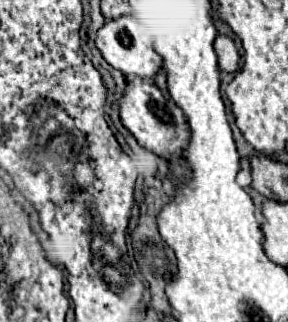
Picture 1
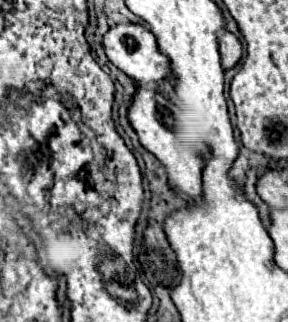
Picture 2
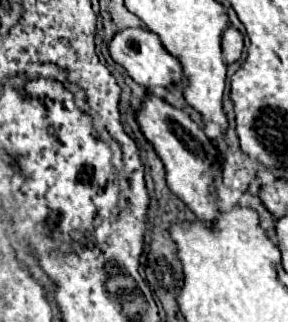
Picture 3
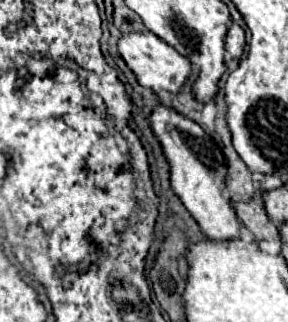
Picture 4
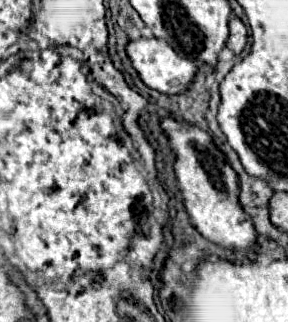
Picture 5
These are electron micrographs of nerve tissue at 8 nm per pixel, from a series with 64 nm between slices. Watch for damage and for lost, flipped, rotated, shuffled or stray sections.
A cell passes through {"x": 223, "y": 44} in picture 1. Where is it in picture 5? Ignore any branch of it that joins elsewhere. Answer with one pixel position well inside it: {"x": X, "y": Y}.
{"x": 237, "y": 41}

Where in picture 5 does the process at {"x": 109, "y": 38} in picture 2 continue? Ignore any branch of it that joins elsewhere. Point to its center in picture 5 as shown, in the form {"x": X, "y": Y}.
{"x": 159, "y": 66}

